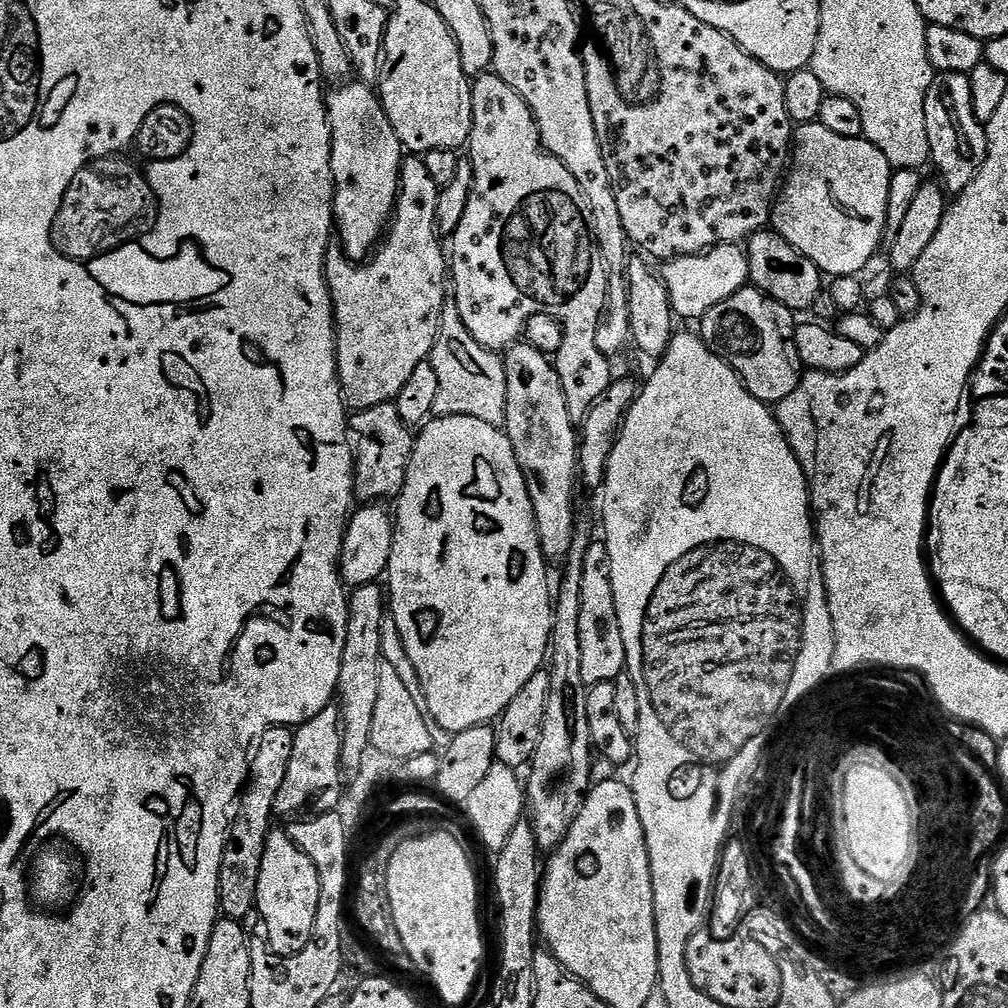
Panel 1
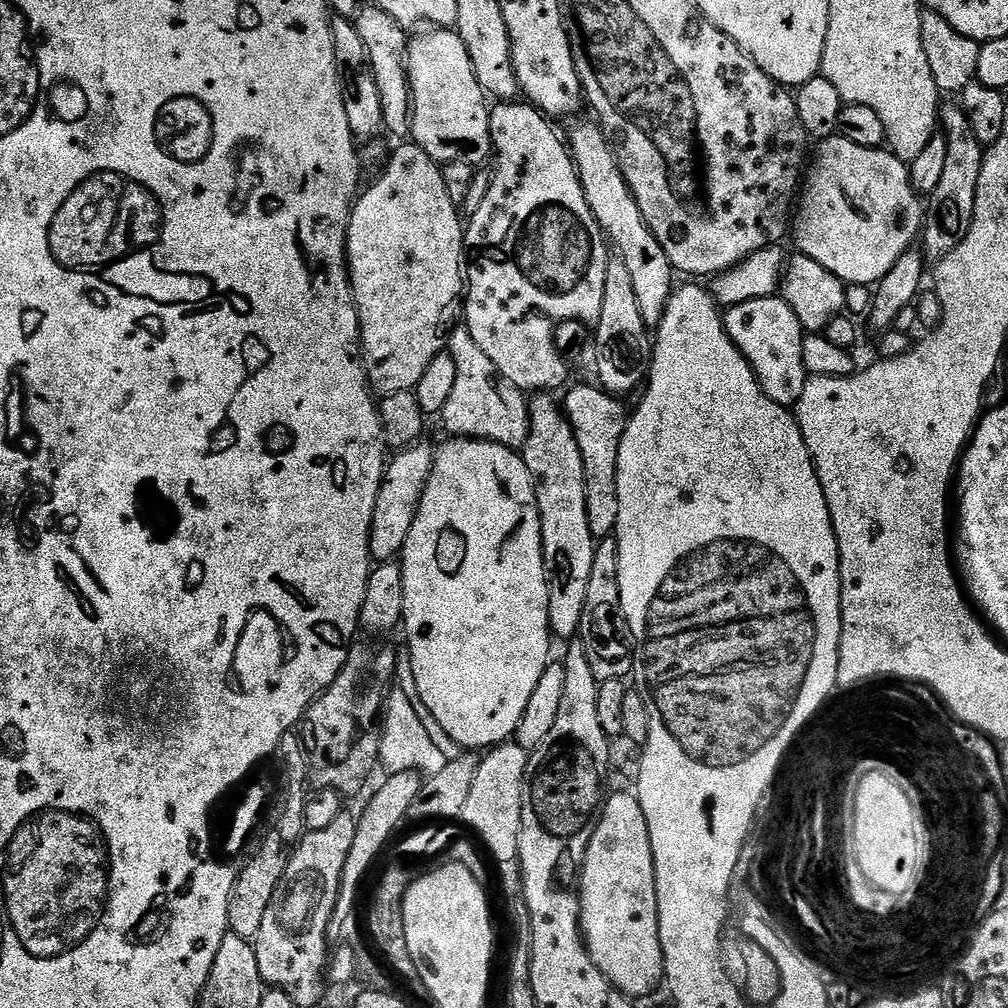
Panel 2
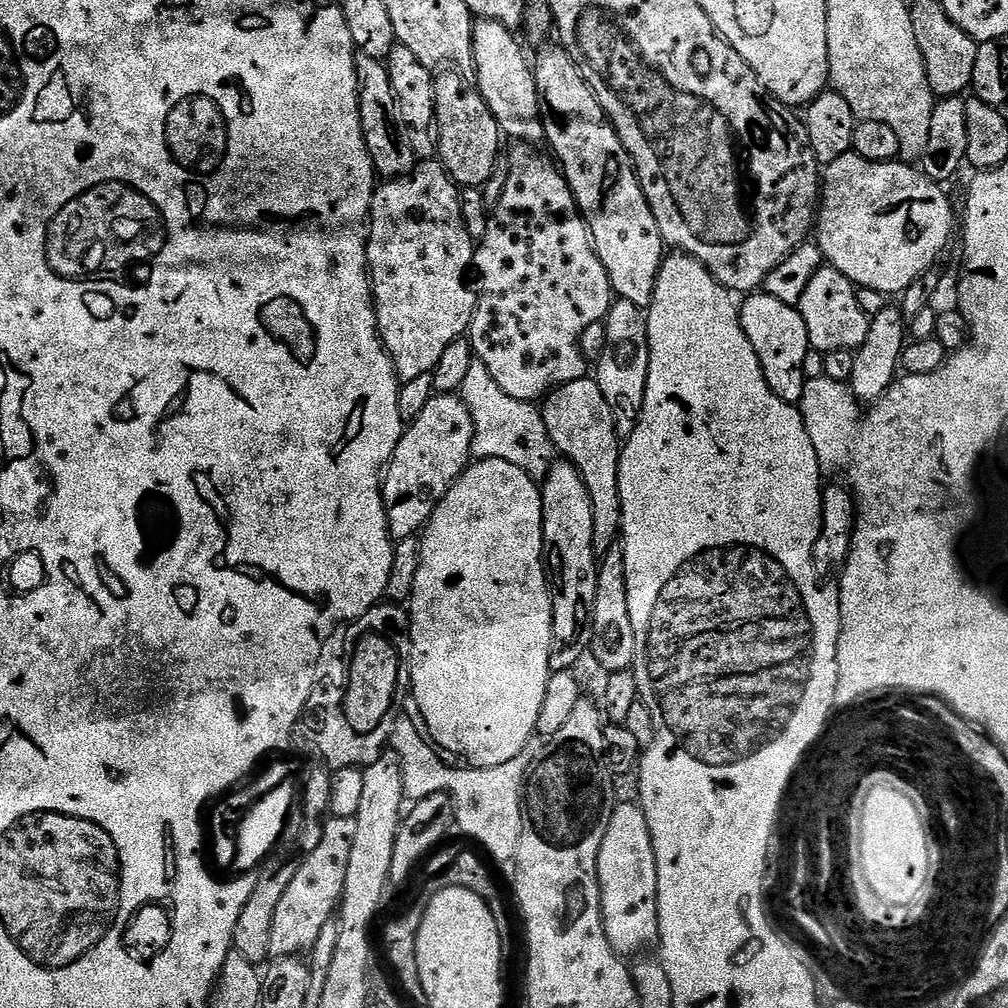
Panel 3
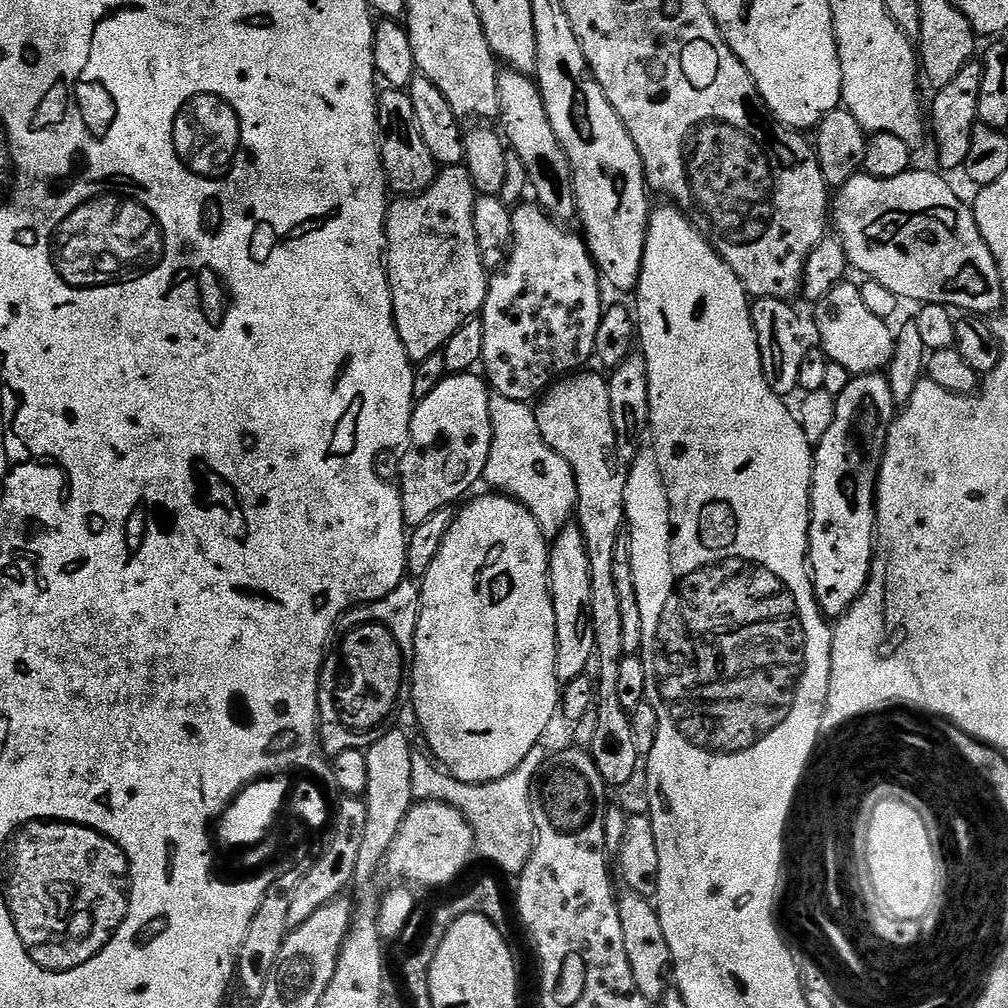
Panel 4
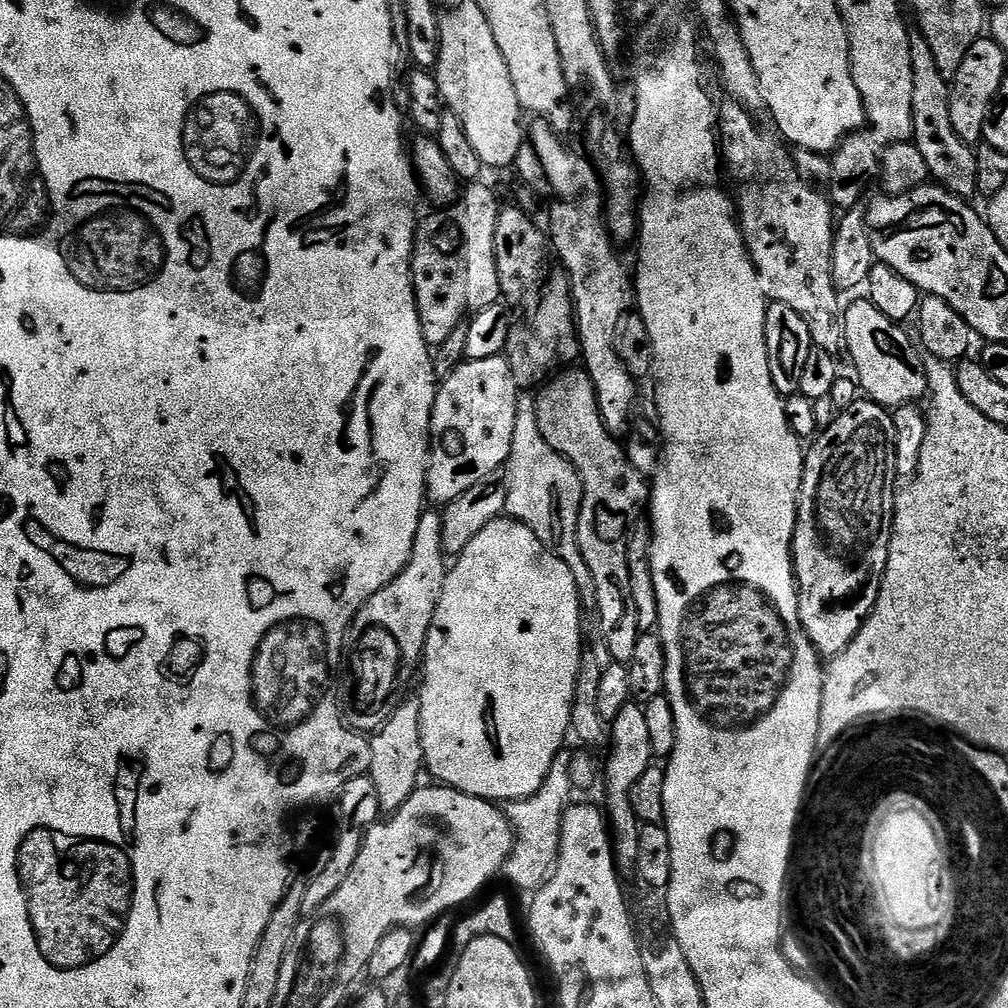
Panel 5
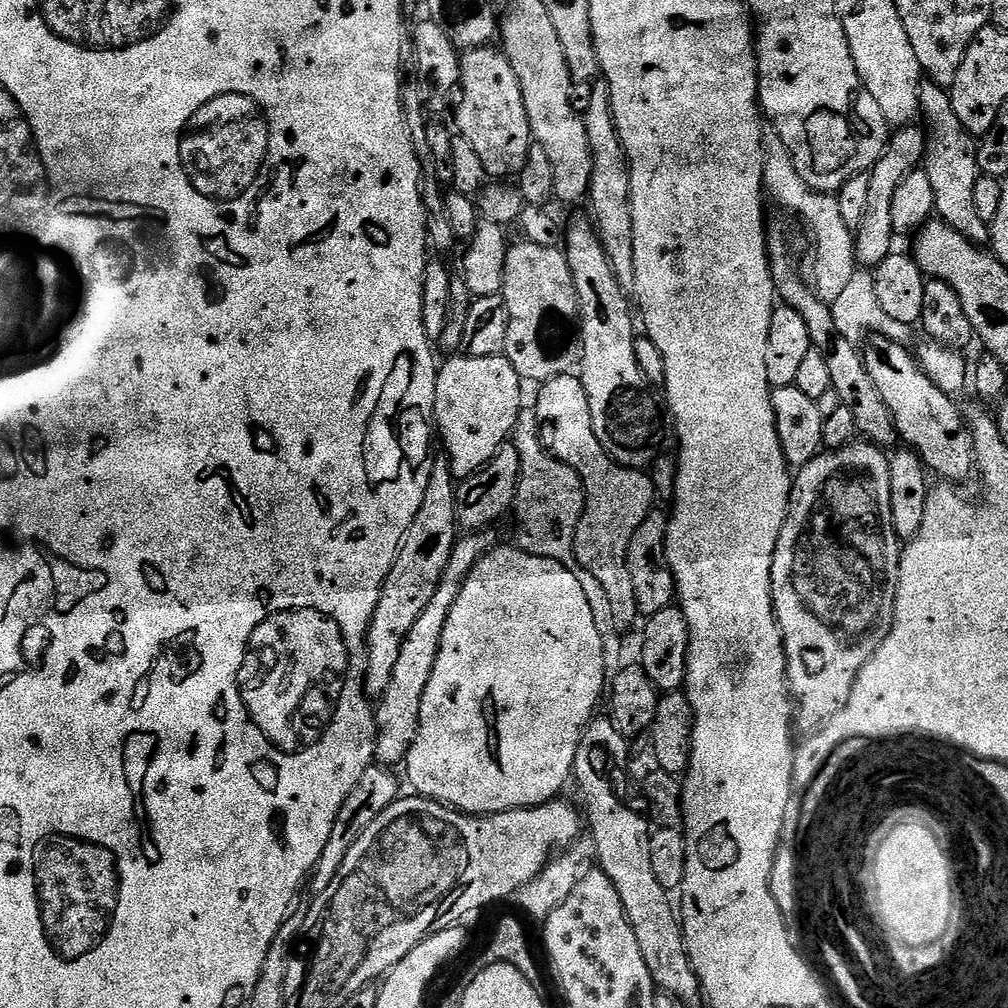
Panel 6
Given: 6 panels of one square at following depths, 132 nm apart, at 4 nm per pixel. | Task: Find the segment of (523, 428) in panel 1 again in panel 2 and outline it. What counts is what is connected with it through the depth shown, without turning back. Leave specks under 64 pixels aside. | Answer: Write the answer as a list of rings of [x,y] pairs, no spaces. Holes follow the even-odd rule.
[[[536,394],[528,402],[530,430],[522,449],[526,470],[530,470],[532,485],[540,511],[540,529],[544,547],[544,568],[548,572],[548,627],[553,637],[561,636],[571,641],[580,631],[582,610],[586,606],[586,586],[590,586],[590,570],[594,567],[597,541],[590,534],[590,522],[586,522],[586,482],[582,470],[582,454],[574,438],[574,430],[559,399],[552,394]]]

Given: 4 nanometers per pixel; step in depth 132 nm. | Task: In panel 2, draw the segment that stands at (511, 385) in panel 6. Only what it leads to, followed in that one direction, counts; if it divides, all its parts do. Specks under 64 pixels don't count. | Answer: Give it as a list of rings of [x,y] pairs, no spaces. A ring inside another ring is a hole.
[[[424,442],[415,446],[405,447],[395,453],[396,457],[387,461],[384,470],[384,480],[378,490],[378,502],[374,506],[374,522],[372,523],[372,559],[376,562],[392,562],[403,553],[404,543],[410,534],[410,526],[414,526],[414,518],[418,514],[420,499],[424,493],[424,487],[428,481],[428,475],[432,469],[433,449],[427,448]]]

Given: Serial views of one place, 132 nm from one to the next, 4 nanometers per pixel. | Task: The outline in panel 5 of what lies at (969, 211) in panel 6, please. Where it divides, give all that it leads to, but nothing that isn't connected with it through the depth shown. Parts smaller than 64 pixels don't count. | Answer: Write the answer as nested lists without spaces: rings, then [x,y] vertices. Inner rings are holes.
[[[919,30],[908,37],[910,42],[910,66],[914,70],[914,106],[912,107],[912,140],[918,146],[922,158],[926,161],[929,177],[939,187],[961,198],[972,198],[976,190],[976,154],[975,151],[954,131],[954,122],[950,122],[950,82],[942,78],[942,70],[934,63],[934,53],[926,38]]]

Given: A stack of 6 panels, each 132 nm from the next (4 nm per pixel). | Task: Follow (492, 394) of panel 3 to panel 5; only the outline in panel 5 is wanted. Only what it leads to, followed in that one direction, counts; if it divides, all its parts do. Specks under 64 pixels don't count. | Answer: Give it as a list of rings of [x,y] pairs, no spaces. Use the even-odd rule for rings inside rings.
[[[520,394],[516,397],[514,430],[508,459],[502,468],[502,479],[506,490],[505,513],[531,530],[547,552],[554,553],[563,564],[570,566],[570,574],[574,574],[574,586],[578,586],[583,611],[595,613],[594,578],[590,578],[590,570],[576,541],[578,514],[584,493],[582,482],[572,463],[562,458],[562,454],[555,452],[546,438],[542,438],[542,430],[538,430],[535,395]]]

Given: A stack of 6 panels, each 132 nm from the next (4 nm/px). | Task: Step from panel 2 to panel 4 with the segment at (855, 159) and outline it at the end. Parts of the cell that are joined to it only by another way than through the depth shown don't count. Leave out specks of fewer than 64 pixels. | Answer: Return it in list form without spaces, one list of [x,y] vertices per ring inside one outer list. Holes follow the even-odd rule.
[[[909,170],[898,174],[898,178],[874,178],[867,174],[861,174],[850,178],[850,182],[843,184],[834,196],[834,207],[831,209],[830,216],[834,221],[835,235],[842,242],[842,246],[848,255],[848,263],[853,269],[856,268],[861,272],[861,277],[873,280],[874,282],[882,282],[882,286],[886,286],[886,290],[890,290],[901,301],[917,300],[917,305],[926,304],[947,304],[953,310],[959,310],[964,314],[975,314],[985,318],[991,317],[993,314],[999,313],[1005,307],[1004,296],[1006,289],[1002,286],[1002,274],[998,270],[998,262],[994,262],[994,254],[990,250],[990,246],[986,242],[986,238],[982,238],[982,234],[978,230],[978,222],[976,221],[976,213],[971,207],[968,208],[960,201],[960,196],[939,176],[941,173],[936,172],[916,172],[917,170]]]

